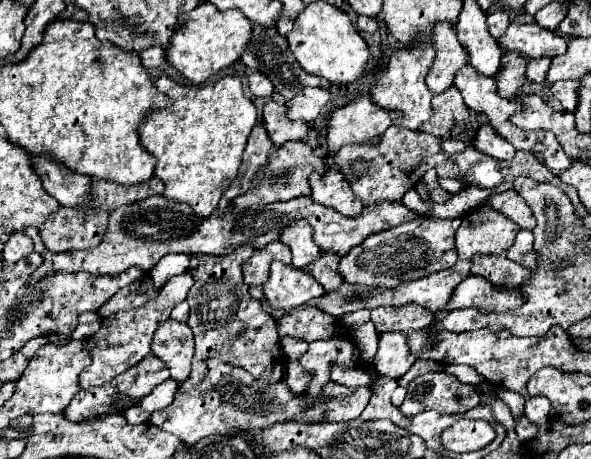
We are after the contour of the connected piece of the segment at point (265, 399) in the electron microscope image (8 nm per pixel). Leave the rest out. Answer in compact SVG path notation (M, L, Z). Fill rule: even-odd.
M209 361L207 365L207 377L203 377L201 385L193 389L193 393L181 393L177 391L175 401L157 413L153 413L153 425L157 425L163 431L173 433L175 437L181 437L185 443L197 443L199 439L211 437L211 435L227 435L227 433L253 433L253 429L267 429L269 425L277 421L301 421L301 423L323 423L325 411L321 409L321 401L327 401L329 397L345 399L355 389L345 387L341 383L329 381L325 385L325 391L321 391L321 397L313 401L313 405L307 405L305 395L295 395L285 381L267 383L257 381L253 375L249 375L245 369L225 365L221 361Z

